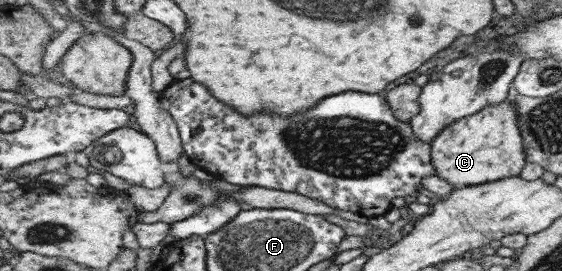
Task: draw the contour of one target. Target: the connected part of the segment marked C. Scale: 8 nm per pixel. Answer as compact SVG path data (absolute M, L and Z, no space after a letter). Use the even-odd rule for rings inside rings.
M513 100L490 104L480 113L463 117L453 125L446 126L434 140L433 157L438 173L435 178L450 182L452 186L466 188L518 176L525 158L525 145L516 105Z

